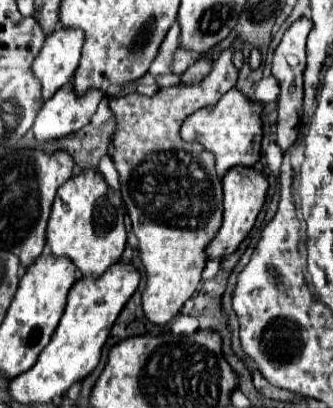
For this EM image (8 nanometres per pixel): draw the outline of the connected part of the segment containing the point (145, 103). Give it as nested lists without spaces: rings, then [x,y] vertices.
[[[237,38],[233,46],[221,52],[221,60],[213,62],[211,72],[197,84],[161,88],[155,96],[141,96],[137,92],[125,94],[121,98],[109,98],[109,106],[117,116],[117,134],[115,134],[115,154],[113,162],[119,172],[121,180],[121,194],[127,206],[127,214],[131,218],[133,234],[139,240],[139,258],[145,268],[147,286],[143,290],[143,312],[149,322],[157,326],[165,326],[193,296],[193,292],[201,284],[201,272],[205,268],[207,256],[205,246],[213,240],[217,230],[221,228],[221,214],[223,214],[223,192],[221,180],[215,174],[213,156],[201,144],[187,144],[179,136],[179,128],[183,120],[197,112],[199,108],[215,104],[227,90],[231,90],[237,82],[237,68],[233,64],[235,52],[241,50],[241,40]]]

